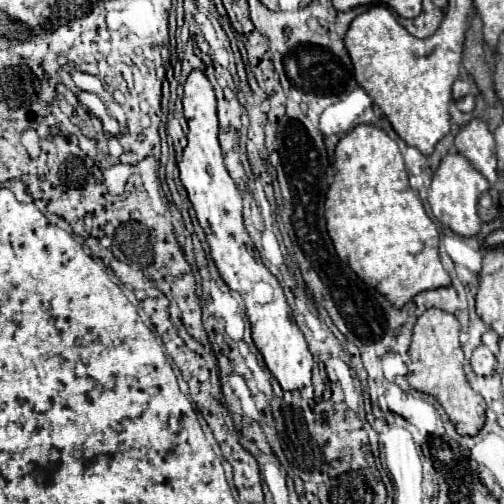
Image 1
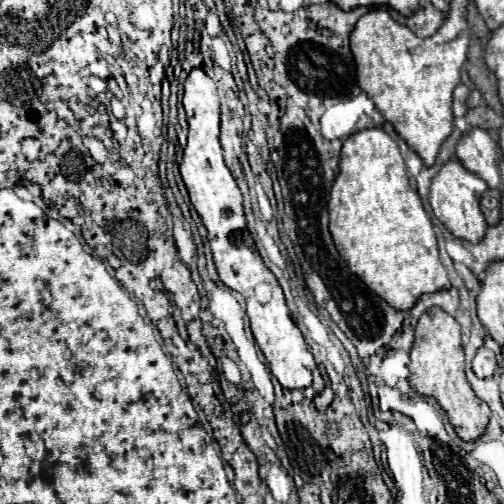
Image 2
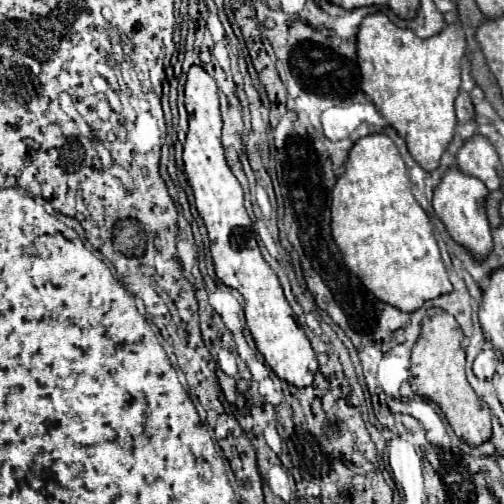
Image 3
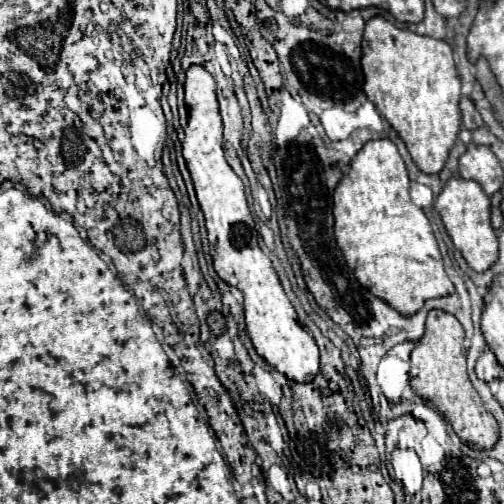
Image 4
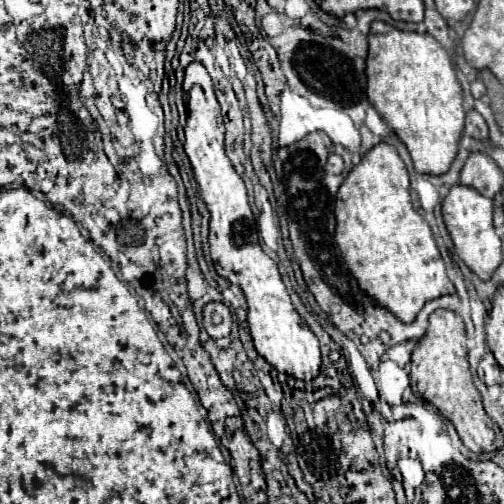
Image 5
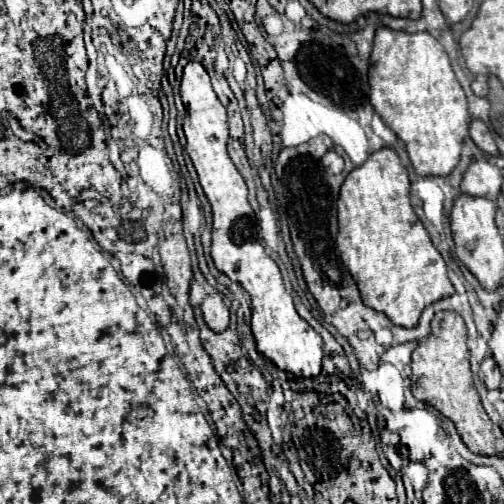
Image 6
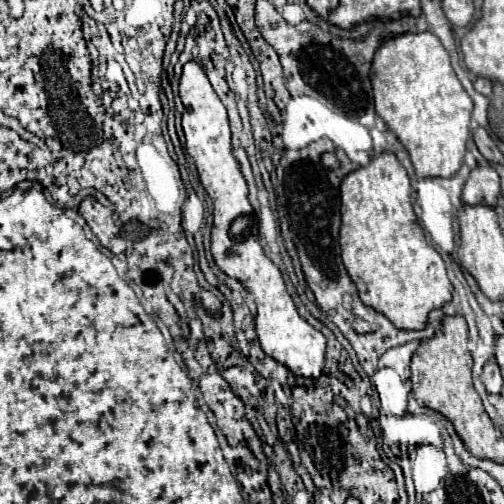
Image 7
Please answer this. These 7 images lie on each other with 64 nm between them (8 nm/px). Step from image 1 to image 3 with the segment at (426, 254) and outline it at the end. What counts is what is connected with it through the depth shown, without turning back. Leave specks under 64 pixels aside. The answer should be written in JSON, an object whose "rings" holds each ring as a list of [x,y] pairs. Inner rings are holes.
{"rings":[[[386,134],[360,138],[350,150],[346,172],[332,190],[332,236],[344,262],[386,304],[414,312],[426,300],[452,292],[430,220],[412,196],[406,164]]]}

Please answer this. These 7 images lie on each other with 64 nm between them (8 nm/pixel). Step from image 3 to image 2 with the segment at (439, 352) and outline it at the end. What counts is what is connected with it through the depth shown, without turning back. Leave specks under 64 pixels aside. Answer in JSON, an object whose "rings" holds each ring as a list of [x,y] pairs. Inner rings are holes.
{"rings":[[[430,308],[424,312],[416,326],[416,340],[410,352],[410,386],[412,390],[432,396],[444,408],[456,434],[466,440],[478,440],[490,420],[490,408],[482,402],[464,374],[464,348],[460,342],[460,324],[442,308]]]}

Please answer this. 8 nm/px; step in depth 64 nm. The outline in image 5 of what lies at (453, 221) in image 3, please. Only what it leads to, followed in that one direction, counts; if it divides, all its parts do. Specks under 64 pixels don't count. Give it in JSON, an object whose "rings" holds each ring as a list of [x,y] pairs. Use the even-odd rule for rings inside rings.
{"rings":[[[458,184],[448,194],[448,200],[444,200],[442,216],[444,216],[446,228],[450,232],[450,238],[454,242],[454,250],[456,250],[458,258],[480,280],[490,280],[494,270],[502,264],[502,244],[500,244],[500,238],[496,236],[494,224],[492,224],[492,200],[478,194],[474,188]]]}

